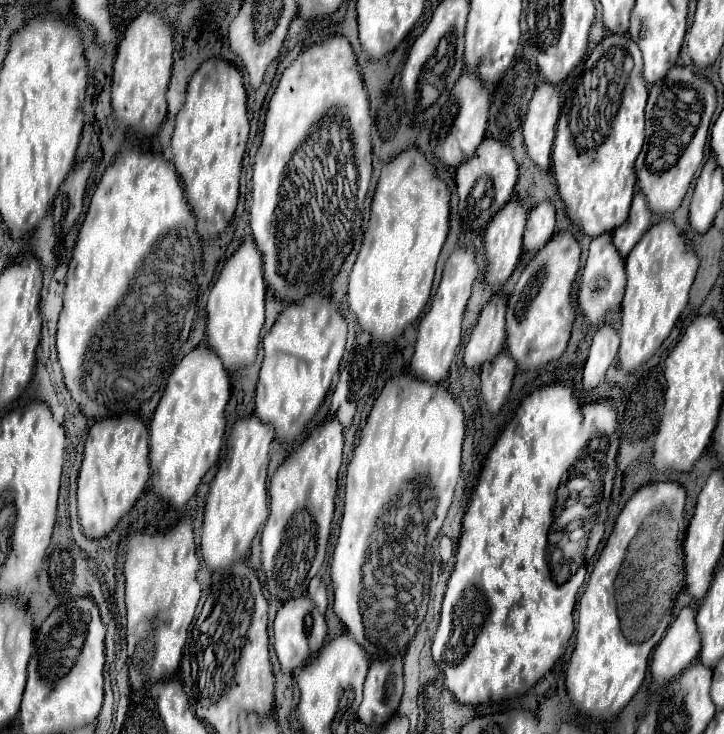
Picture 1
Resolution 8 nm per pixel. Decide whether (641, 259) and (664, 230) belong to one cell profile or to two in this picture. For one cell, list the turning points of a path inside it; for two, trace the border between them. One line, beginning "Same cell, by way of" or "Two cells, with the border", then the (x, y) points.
Same cell, by way of (647, 259), (661, 251)

